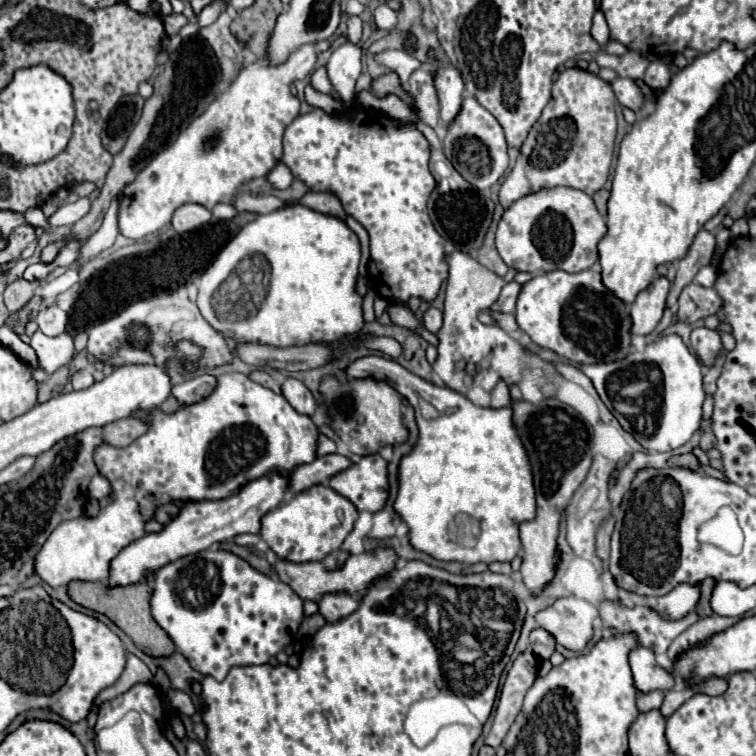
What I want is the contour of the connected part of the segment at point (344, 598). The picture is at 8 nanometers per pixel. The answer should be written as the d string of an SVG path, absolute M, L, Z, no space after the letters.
M346 592L340 594L324 594L322 600L318 602L320 606L320 614L324 616L326 622L338 622L346 616L350 616L352 612L358 610L358 598L348 596Z

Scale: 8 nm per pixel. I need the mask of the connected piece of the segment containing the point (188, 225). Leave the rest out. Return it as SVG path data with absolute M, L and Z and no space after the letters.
M184 204L180 206L172 216L172 226L176 232L188 232L194 228L200 228L212 218L210 210L206 210L200 204Z

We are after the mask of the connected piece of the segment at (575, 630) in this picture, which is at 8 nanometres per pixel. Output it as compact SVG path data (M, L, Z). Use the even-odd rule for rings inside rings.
M560 598L548 610L536 614L538 624L548 630L558 644L572 652L580 652L592 640L594 620L598 618L598 608L580 598Z

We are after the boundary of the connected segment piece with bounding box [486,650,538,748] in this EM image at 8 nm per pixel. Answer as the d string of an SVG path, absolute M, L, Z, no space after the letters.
M530 650L520 654L514 660L514 664L506 676L506 682L502 686L502 692L500 692L500 702L496 706L492 732L486 736L488 746L498 748L502 744L508 728L512 726L516 714L522 708L524 694L536 680L536 670L538 670L538 658Z

